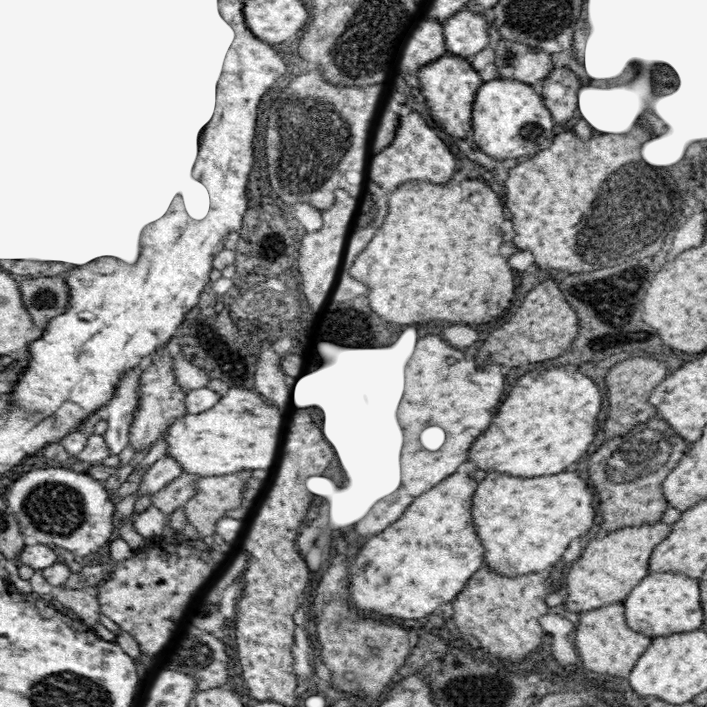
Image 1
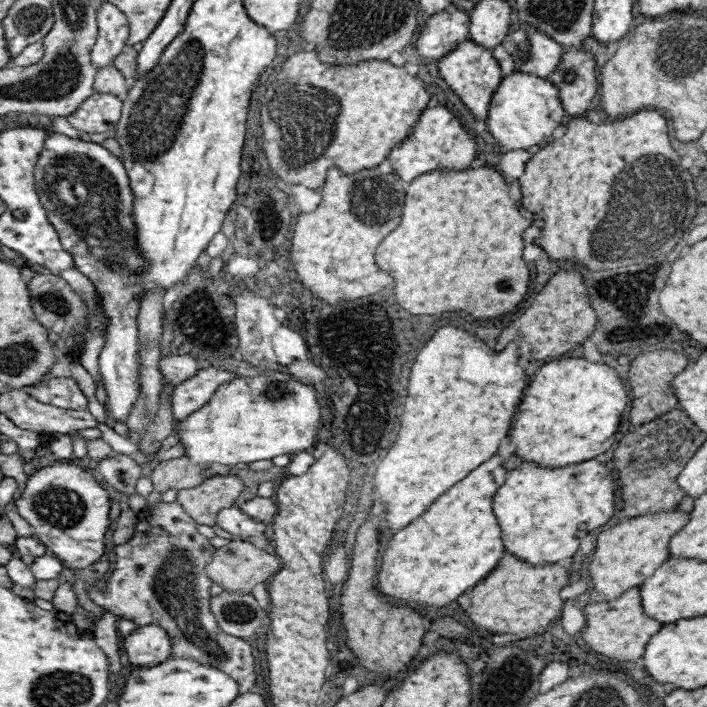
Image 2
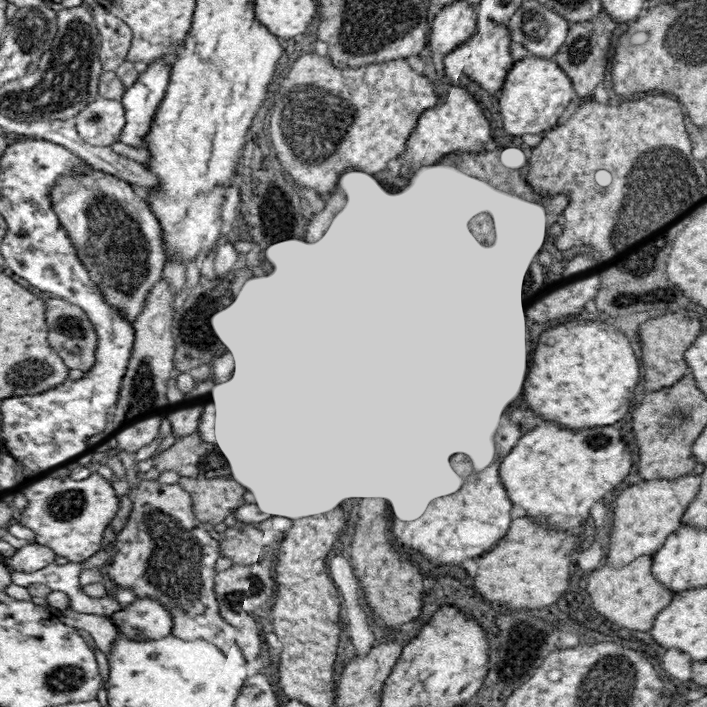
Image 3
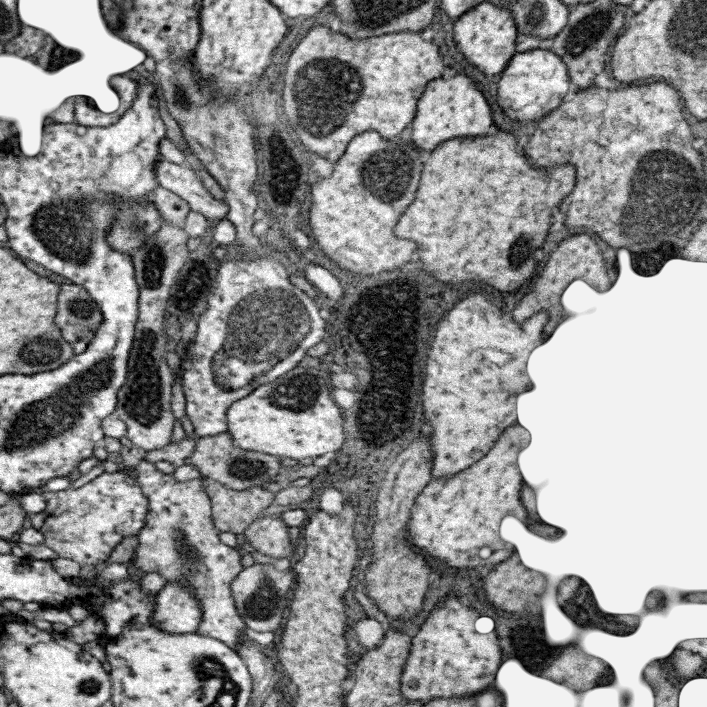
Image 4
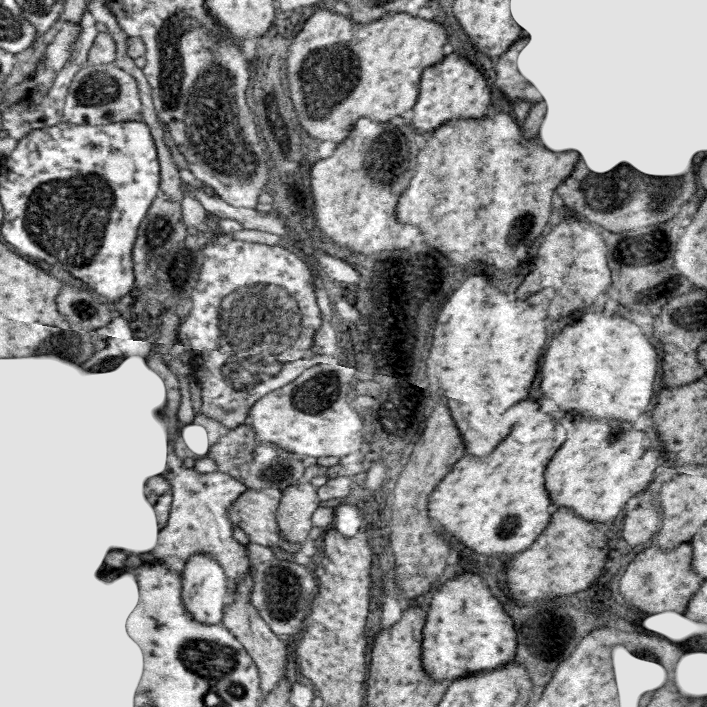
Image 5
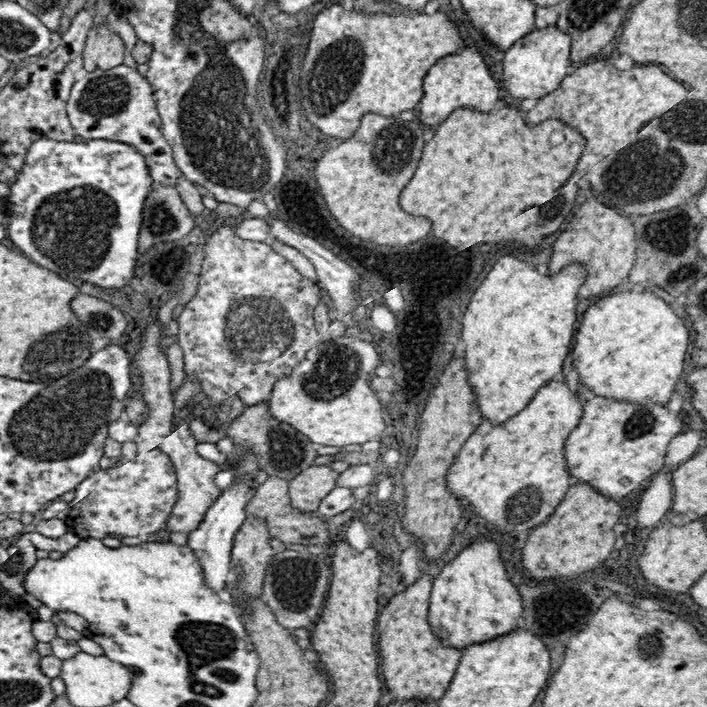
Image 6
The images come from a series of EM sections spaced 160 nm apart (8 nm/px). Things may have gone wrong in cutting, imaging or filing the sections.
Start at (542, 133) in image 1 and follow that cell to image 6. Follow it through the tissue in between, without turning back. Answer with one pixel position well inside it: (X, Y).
(534, 66)

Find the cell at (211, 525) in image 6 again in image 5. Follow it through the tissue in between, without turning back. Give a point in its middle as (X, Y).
(203, 589)

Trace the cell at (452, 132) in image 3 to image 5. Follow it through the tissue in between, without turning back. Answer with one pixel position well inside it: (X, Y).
(452, 89)

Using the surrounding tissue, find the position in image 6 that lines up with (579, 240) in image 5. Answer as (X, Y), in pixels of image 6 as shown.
(599, 235)

